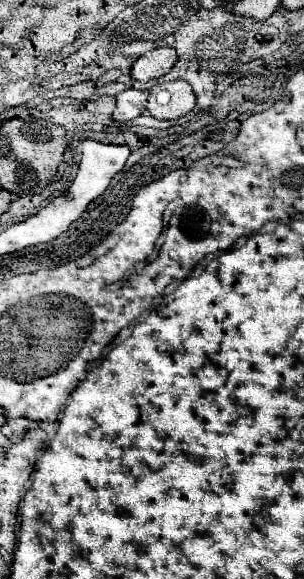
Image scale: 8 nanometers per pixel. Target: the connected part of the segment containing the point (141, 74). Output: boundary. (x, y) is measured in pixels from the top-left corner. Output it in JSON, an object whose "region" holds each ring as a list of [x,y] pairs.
{"region":[[[171,47],[153,49],[133,63],[131,77],[135,81],[153,81],[153,79],[169,73],[169,69],[173,65],[175,65],[175,51]]]}

